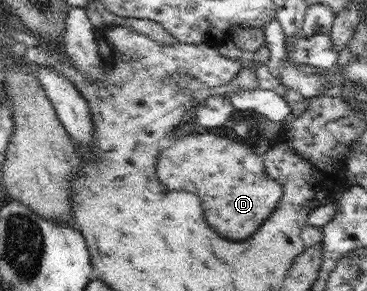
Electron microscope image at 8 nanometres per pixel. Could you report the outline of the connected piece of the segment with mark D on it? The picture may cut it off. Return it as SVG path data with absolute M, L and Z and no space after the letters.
M210 133L203 135L187 135L183 139L177 139L175 143L167 148L159 151L159 159L157 159L157 177L161 179L161 183L169 189L169 191L181 191L181 183L191 183L193 189L187 187L187 191L193 191L201 203L203 203L203 211L207 217L207 223L221 235L227 239L247 239L251 237L259 225L271 215L271 211L277 207L279 199L281 199L281 187L275 179L271 179L263 167L263 159L247 145L233 141L229 137L219 137Z

